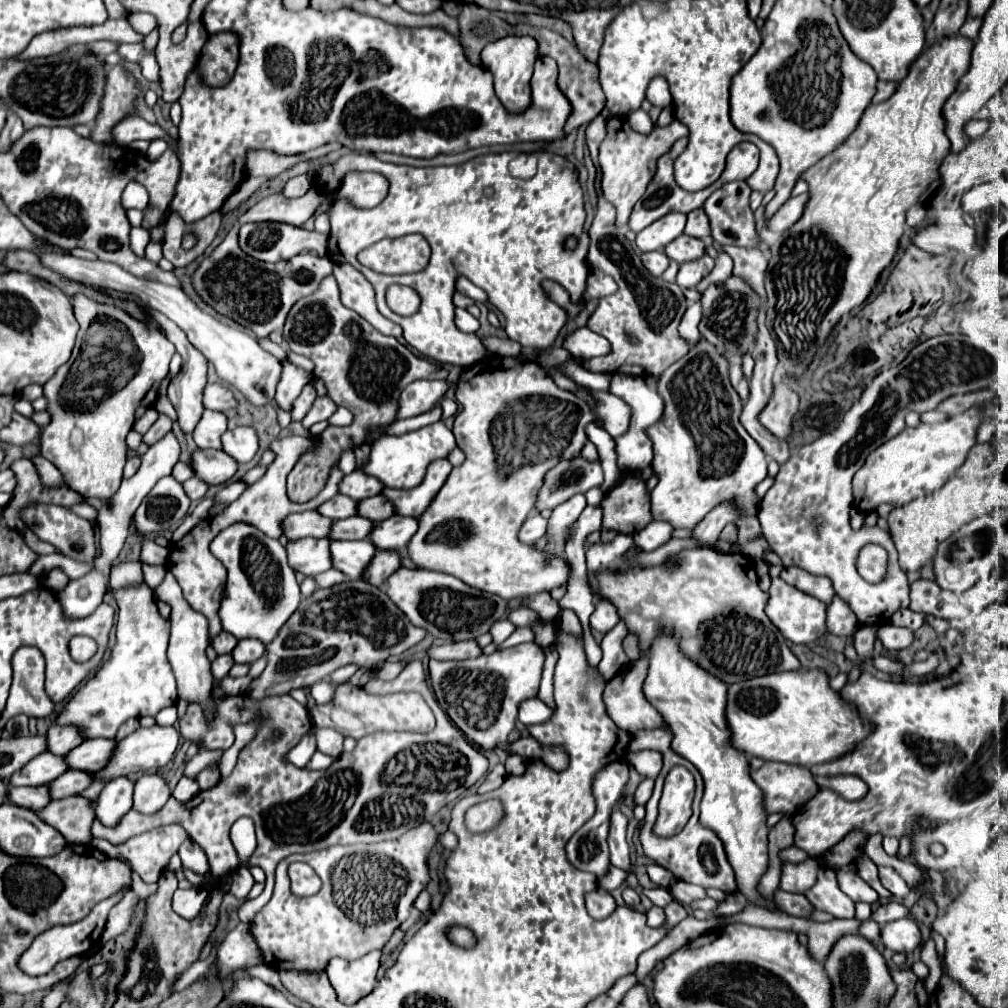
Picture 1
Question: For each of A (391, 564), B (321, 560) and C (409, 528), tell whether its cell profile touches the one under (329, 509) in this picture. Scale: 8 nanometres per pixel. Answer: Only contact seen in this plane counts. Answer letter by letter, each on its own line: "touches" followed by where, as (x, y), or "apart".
A: apart
B: apart
C: apart

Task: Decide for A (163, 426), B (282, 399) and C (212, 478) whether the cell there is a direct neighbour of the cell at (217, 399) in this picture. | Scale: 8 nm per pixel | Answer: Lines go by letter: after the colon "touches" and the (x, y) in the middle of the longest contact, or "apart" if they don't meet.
A: apart
B: apart
C: apart

